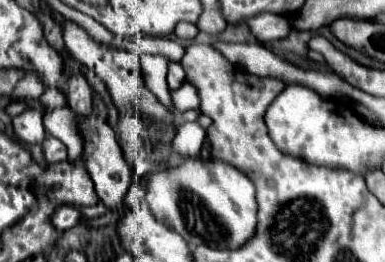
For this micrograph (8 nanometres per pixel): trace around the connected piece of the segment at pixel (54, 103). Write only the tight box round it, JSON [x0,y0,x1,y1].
[40,88,67,108]

